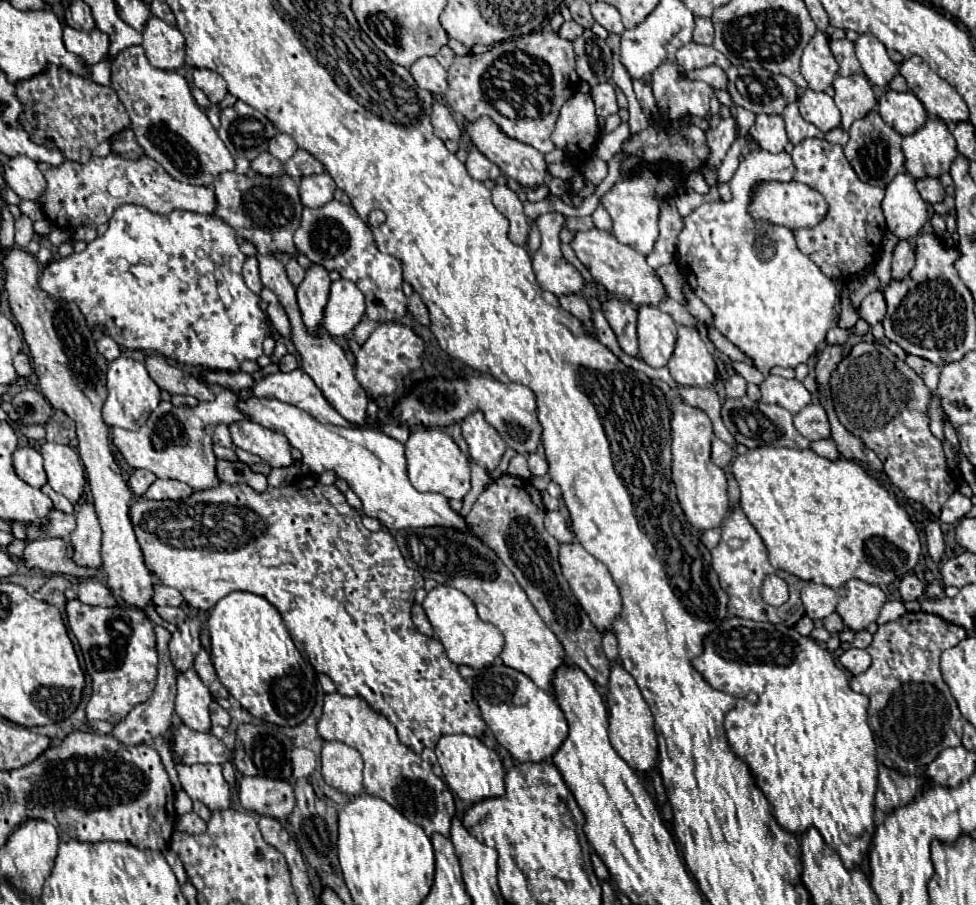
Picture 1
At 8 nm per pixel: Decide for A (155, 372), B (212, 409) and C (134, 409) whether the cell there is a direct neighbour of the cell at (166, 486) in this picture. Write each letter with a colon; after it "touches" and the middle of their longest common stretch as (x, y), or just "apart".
A: apart
B: touches (178, 481)
C: apart

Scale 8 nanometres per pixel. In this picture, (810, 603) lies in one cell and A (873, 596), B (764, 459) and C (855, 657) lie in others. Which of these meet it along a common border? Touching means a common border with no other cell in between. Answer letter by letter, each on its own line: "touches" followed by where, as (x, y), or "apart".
A: touches (838, 599)
B: touches (823, 584)
C: apart

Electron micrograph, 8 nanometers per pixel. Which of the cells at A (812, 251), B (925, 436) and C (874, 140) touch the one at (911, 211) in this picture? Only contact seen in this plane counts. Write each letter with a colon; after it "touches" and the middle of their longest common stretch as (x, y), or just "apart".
A: touches (882, 210)
B: apart
C: touches (895, 177)

